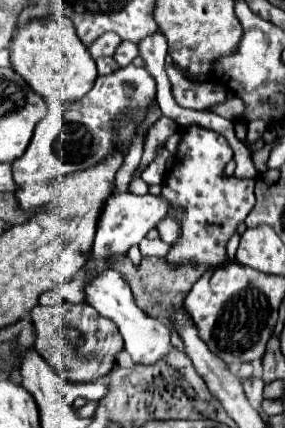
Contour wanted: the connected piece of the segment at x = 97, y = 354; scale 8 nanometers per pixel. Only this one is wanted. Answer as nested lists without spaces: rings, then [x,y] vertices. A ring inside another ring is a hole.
[[[61,303],[61,305],[53,305],[53,307],[37,305],[31,311],[31,317],[33,317],[35,333],[37,333],[35,349],[67,381],[91,381],[91,379],[103,377],[105,373],[109,373],[113,369],[115,355],[123,349],[123,339],[117,331],[115,323],[101,317],[91,305],[73,305],[73,303]],[[61,325],[77,327],[81,331],[81,335],[85,335],[85,343],[81,343],[81,347],[69,347],[69,343],[65,343],[59,337]]]

